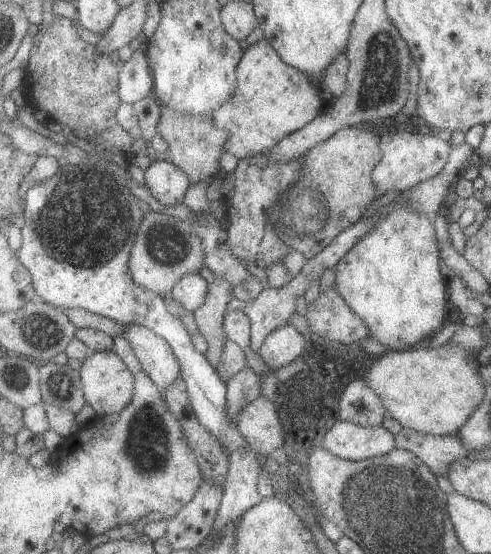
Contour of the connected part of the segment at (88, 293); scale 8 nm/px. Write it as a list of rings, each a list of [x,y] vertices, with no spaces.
[[[90,164],[61,166],[54,177],[39,181],[27,194],[27,218],[24,220],[27,226],[19,253],[25,266],[33,273],[39,297],[64,310],[74,308],[86,314],[101,314],[121,324],[140,324],[166,338],[182,362],[182,372],[188,380],[188,391],[201,422],[222,440],[230,453],[238,450],[252,451],[254,447],[230,417],[228,382],[213,366],[210,358],[198,349],[186,322],[170,311],[166,296],[139,284],[133,278],[129,262],[137,242],[137,230],[141,228],[146,214],[141,208],[141,199],[131,192],[127,181],[123,178],[112,180],[109,175],[106,170]]]

